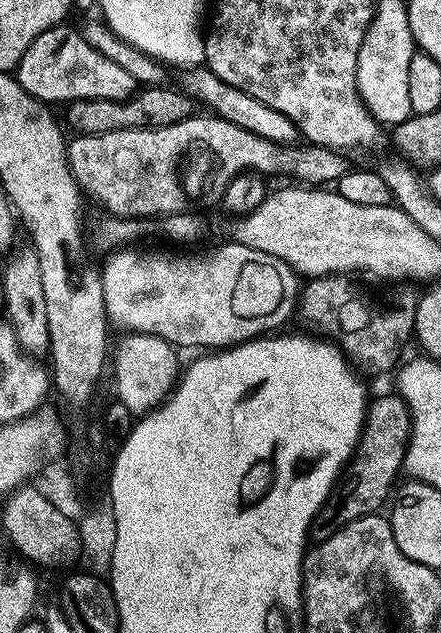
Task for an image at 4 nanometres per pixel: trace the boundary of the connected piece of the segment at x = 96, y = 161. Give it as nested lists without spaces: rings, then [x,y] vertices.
[[[212,113],[193,114],[189,119],[179,121],[166,127],[144,127],[143,129],[123,129],[98,135],[77,135],[67,143],[69,152],[69,171],[78,187],[86,196],[89,195],[97,203],[106,207],[108,214],[113,217],[136,219],[145,215],[164,217],[176,212],[177,198],[181,191],[177,188],[177,166],[184,157],[189,164],[185,167],[185,175],[189,178],[189,187],[197,195],[205,199],[220,200],[225,194],[227,185],[235,177],[252,173],[262,177],[269,175],[290,175],[290,180],[301,185],[333,185],[339,177],[350,170],[344,154],[332,151],[326,147],[312,145],[290,145],[267,141],[267,137],[259,137],[255,133],[247,133],[247,129],[239,129],[239,125],[231,125],[231,121],[219,118]]]

